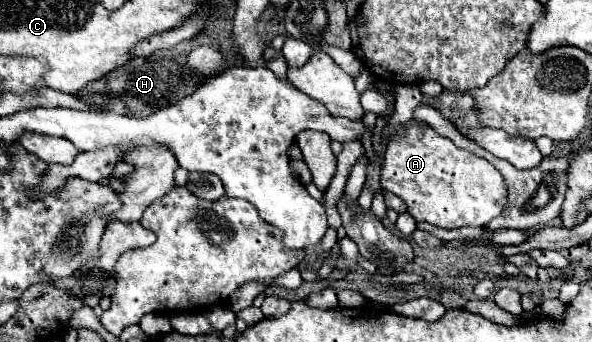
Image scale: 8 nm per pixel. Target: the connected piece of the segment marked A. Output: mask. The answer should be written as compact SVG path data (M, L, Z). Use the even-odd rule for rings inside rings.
M410 120L404 126L406 134L402 134L402 138L390 138L386 146L380 184L382 190L406 202L408 214L414 216L416 222L430 222L440 228L482 228L502 214L508 200L506 184L488 160L458 148L426 122Z

